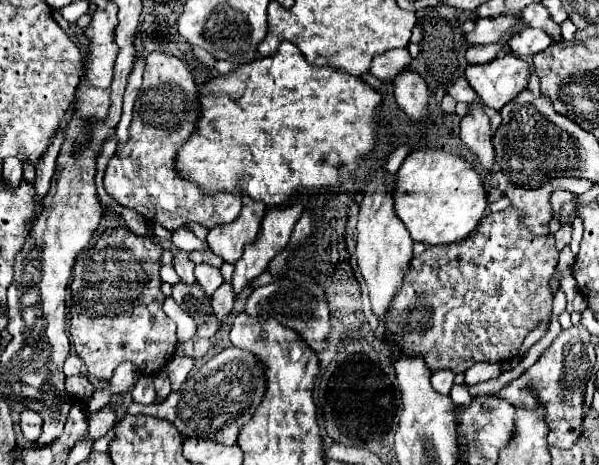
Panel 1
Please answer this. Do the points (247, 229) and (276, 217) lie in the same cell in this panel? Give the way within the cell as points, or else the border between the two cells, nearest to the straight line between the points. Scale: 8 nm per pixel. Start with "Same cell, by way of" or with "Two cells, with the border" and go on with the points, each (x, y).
Two cells, with the border (234, 263), (241, 259), (246, 245), (252, 244), (257, 239), (266, 209), (269, 208)

